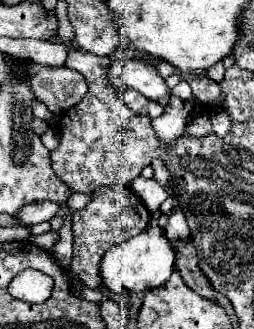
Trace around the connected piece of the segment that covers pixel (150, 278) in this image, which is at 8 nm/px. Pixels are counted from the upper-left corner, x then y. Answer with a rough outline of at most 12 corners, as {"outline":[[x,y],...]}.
{"outline":[[152,212],[142,234],[102,256],[116,294],[148,292],[170,278],[174,250]]}

